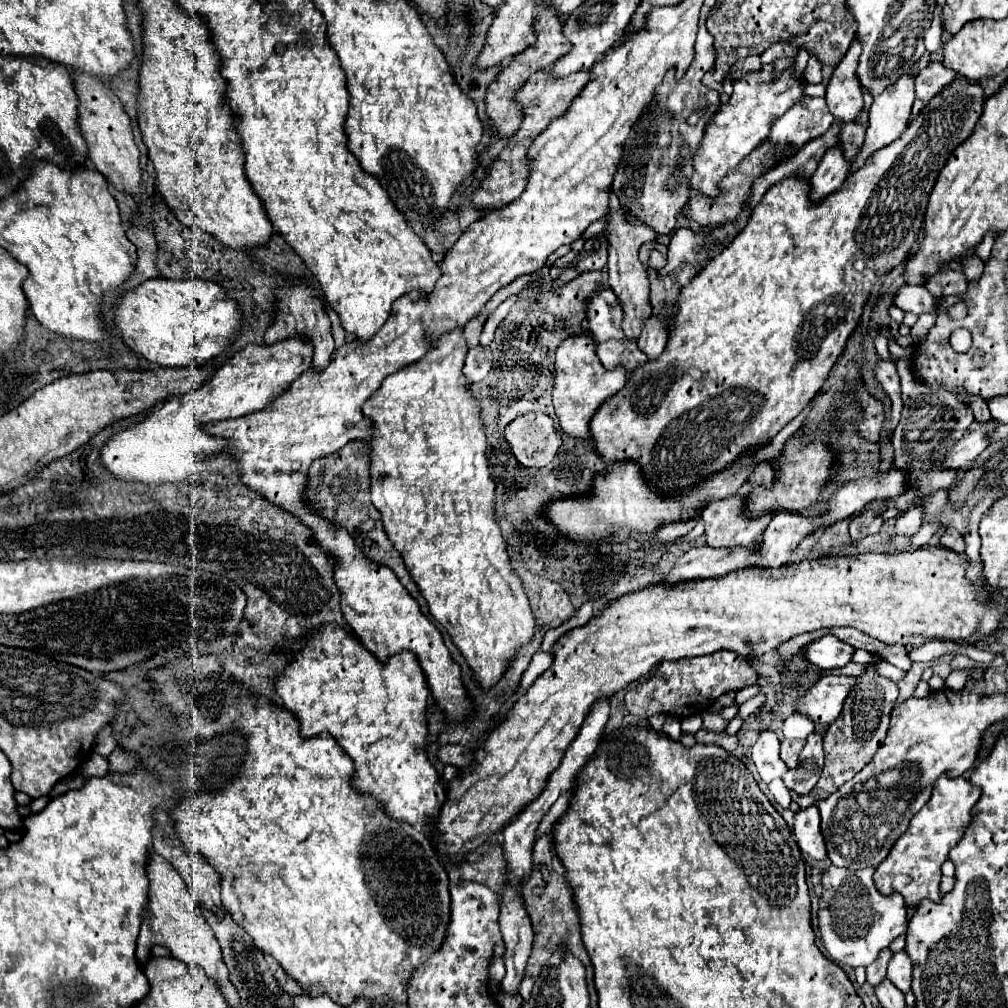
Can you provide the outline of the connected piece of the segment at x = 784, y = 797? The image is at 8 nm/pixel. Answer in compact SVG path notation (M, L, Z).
M781 778L774 779L768 784L770 793L773 795L775 801L783 808L789 808L791 803L791 796L788 788L786 788Z

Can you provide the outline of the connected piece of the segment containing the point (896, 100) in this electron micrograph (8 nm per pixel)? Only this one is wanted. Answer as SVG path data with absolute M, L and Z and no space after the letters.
M912 74L900 76L890 88L886 88L886 92L882 92L882 96L874 98L872 108L870 108L870 122L868 122L868 130L866 130L866 140L864 140L862 148L858 150L858 154L854 156L854 160L850 162L848 174L854 174L858 168L862 168L866 158L872 156L876 150L892 144L894 140L898 140L902 136L902 132L910 124L910 110L912 110L914 100L916 100L916 94L914 94L914 76Z

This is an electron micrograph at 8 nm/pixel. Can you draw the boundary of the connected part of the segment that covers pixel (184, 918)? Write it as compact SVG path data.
M150 852L150 862L146 866L146 874L150 880L150 892L148 892L148 904L142 914L140 924L140 936L138 946L142 944L162 944L168 946L172 956L178 960L186 960L186 964L198 964L202 966L210 978L214 978L230 1006L238 1006L238 992L234 992L234 986L228 980L226 964L222 962L222 952L218 948L218 940L214 938L210 926L206 924L206 918L202 916L202 908L198 900L190 894L180 874L172 868L170 862L166 862L156 852Z

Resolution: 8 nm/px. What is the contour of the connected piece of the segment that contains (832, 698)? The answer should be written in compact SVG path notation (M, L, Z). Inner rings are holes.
M822 676L806 694L798 696L794 710L814 724L830 724L838 718L852 684L854 676Z

